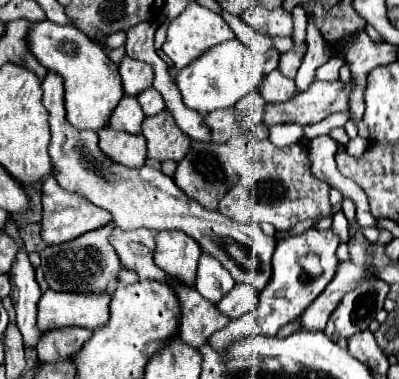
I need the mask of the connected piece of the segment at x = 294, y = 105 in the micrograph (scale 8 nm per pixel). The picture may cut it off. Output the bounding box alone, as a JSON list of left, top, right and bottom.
[263,81,355,127]

